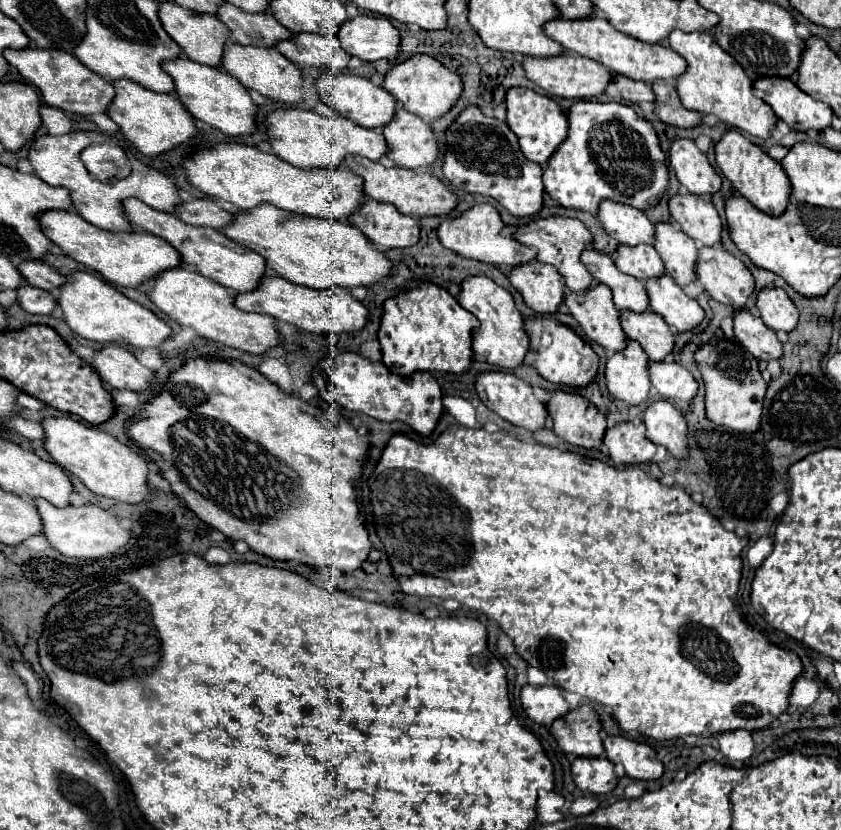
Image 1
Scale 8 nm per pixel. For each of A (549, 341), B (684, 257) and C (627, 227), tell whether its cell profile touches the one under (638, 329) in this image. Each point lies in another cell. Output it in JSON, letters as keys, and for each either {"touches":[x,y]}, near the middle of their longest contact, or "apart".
{"A":"apart","B":"apart","C":"apart"}

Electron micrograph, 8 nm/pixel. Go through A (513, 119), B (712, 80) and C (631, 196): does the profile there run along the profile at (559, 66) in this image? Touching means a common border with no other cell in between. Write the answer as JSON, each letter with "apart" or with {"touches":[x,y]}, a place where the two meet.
{"A":{"touches":[546,93]},"B":"apart","C":{"touches":[584,100]}}

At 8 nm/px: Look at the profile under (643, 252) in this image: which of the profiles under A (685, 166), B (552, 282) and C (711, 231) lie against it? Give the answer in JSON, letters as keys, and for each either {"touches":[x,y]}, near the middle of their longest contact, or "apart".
{"A":"apart","B":"apart","C":"apart"}

